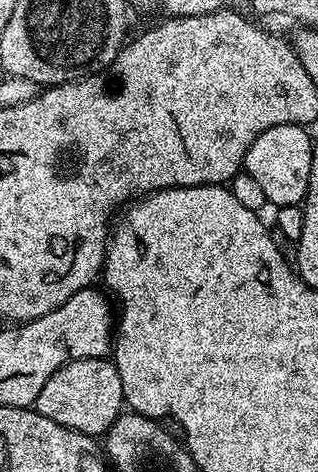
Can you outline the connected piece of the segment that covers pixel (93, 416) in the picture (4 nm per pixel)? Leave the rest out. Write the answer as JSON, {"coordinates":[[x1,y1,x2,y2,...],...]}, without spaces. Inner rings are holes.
{"coordinates":[[109,358,81,359,66,363,40,389,34,407,44,417,56,421,73,431,84,433,88,437,105,436,106,430,117,421,124,411,120,373]]}

